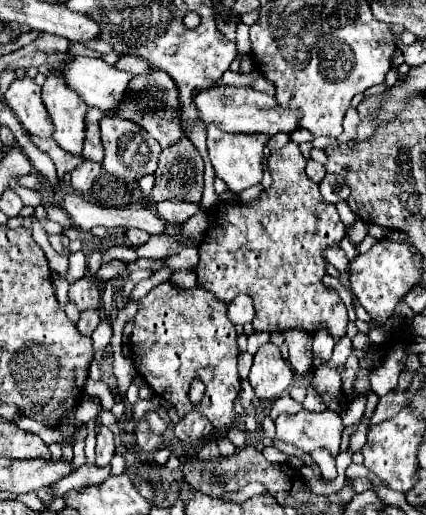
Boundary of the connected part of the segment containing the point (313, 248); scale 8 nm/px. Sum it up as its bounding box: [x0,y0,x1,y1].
[196,141,348,341]

